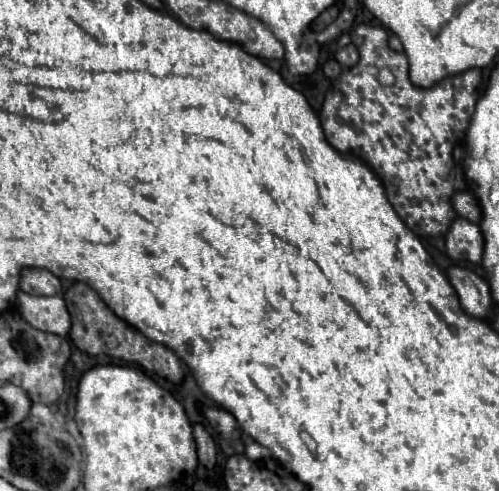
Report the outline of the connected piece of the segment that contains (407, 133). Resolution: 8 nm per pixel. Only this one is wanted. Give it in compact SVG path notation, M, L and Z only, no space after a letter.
M361 24L351 32L351 40L359 50L359 62L337 78L325 97L319 114L325 136L329 144L333 144L333 148L357 156L375 170L375 174L381 178L385 186L391 206L415 234L419 236L443 234L455 216L451 206L451 194L467 188L463 180L463 170L453 160L453 146L457 144L455 140L461 140L459 136L465 132L473 116L473 108L477 102L477 88L481 82L481 70L479 68L465 70L453 76L453 82L441 80L433 88L425 89L414 86L410 81L405 54L399 54L389 48L387 32L381 26Z

